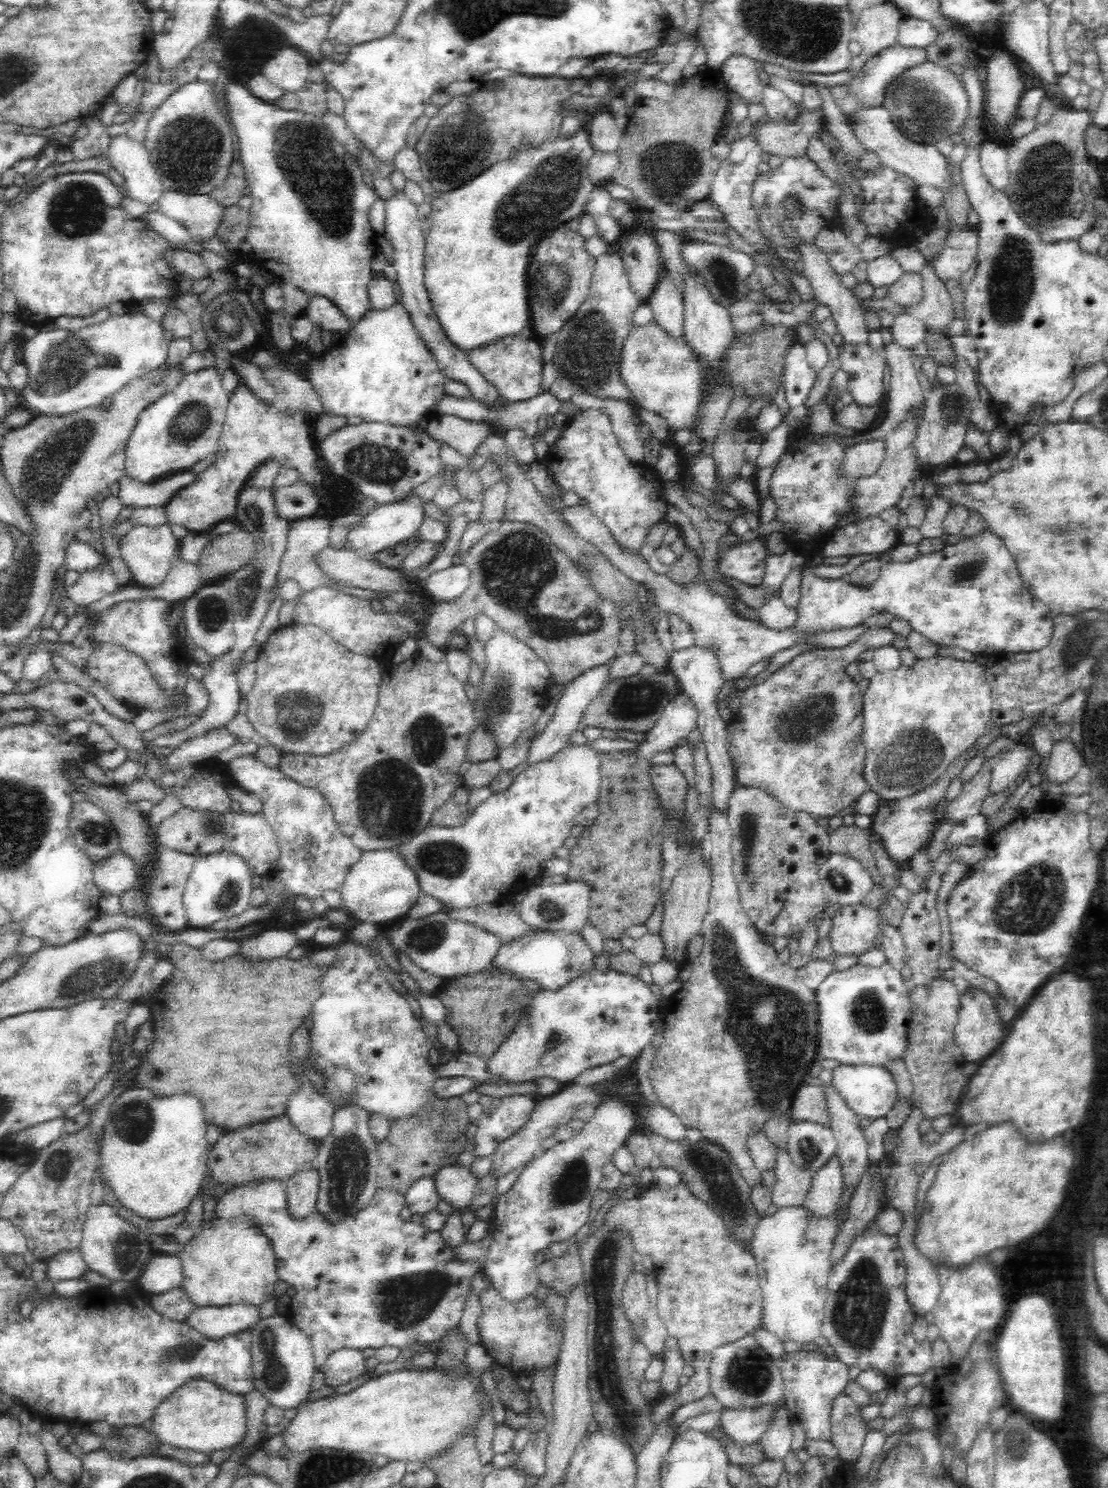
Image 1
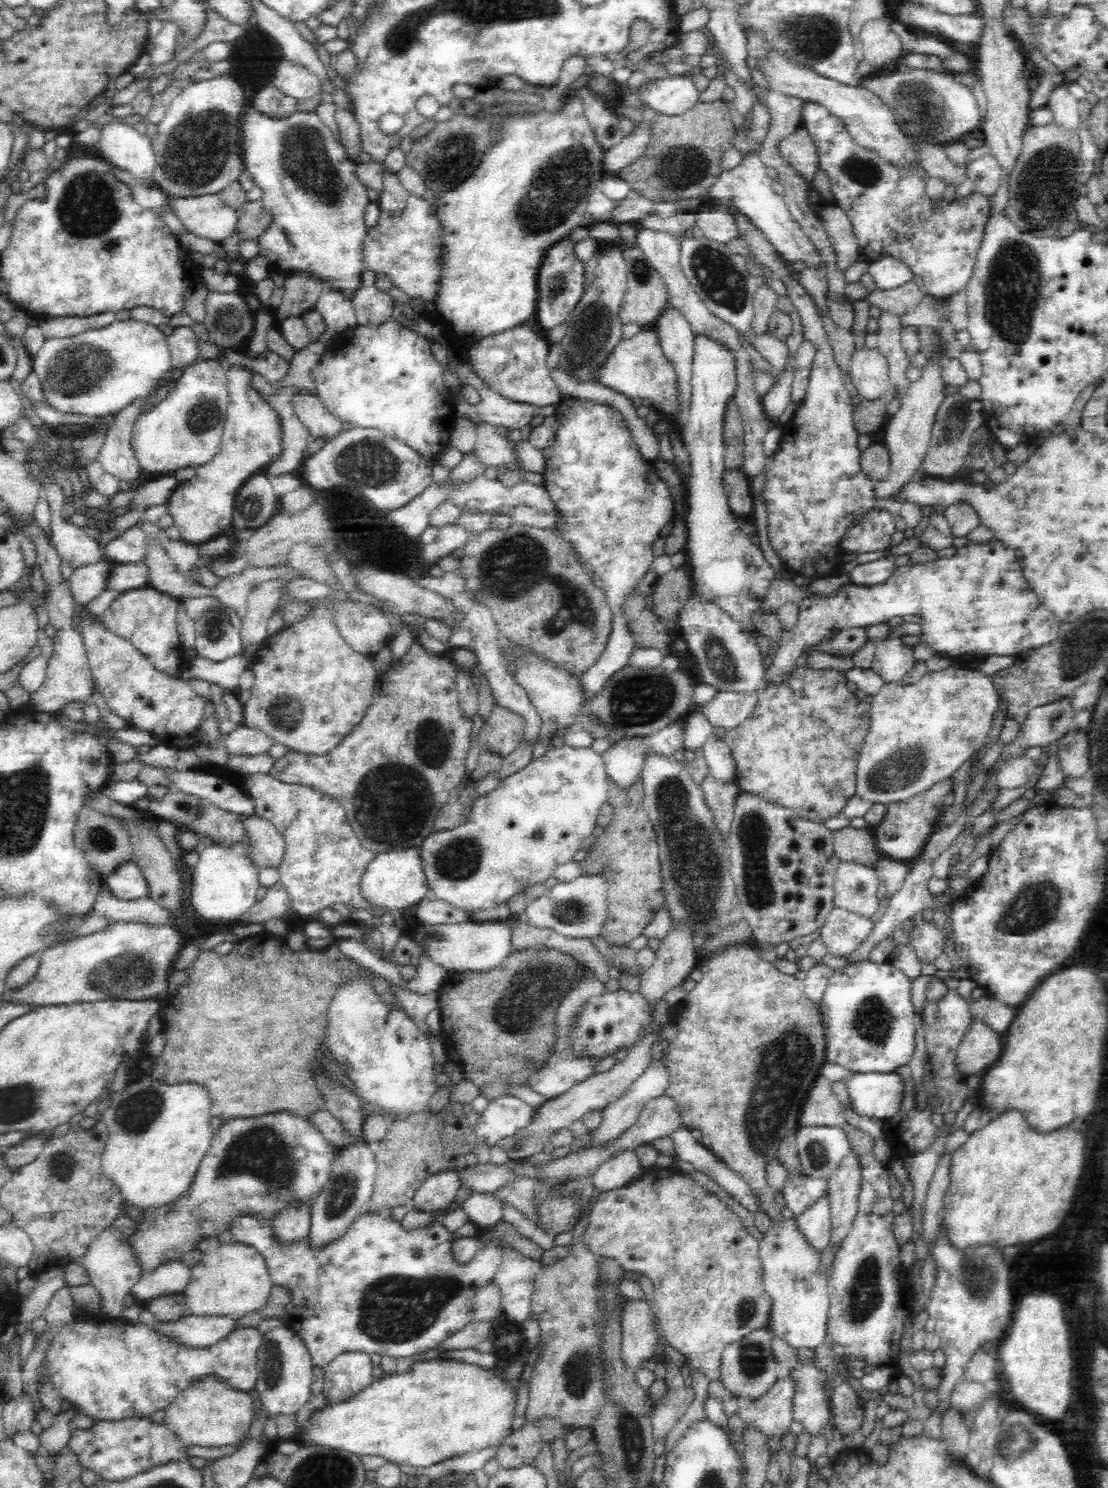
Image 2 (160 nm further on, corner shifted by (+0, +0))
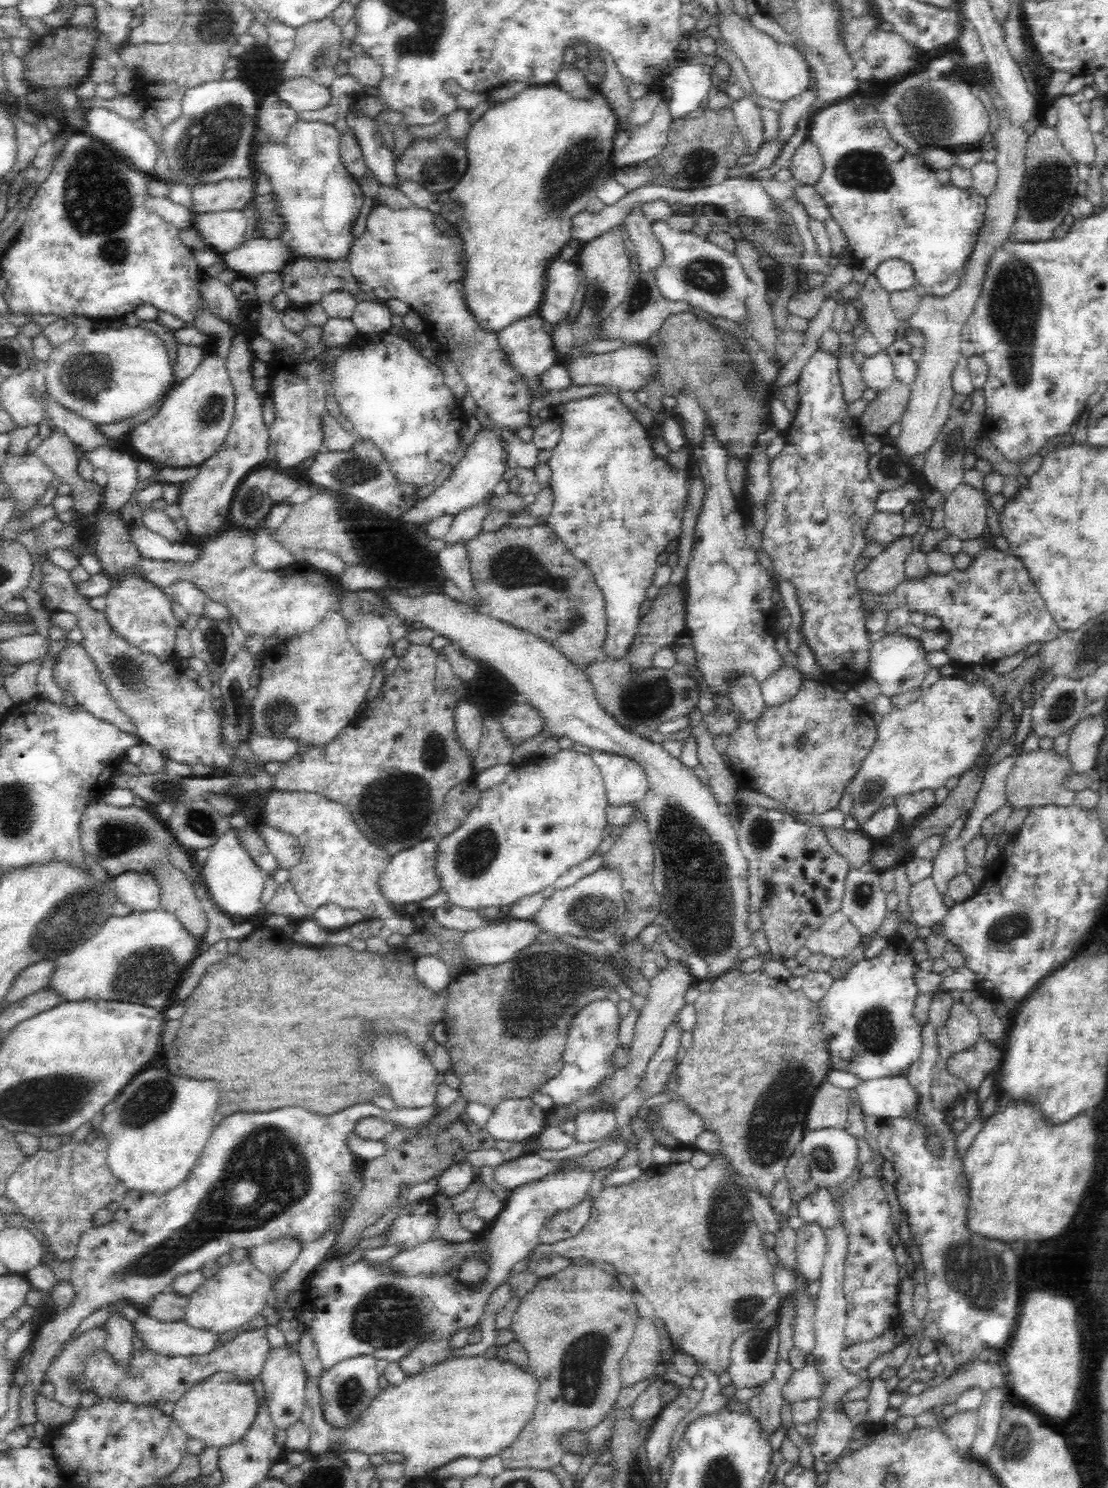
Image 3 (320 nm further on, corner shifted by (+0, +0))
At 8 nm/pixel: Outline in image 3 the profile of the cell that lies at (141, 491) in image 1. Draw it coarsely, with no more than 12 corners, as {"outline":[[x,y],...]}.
{"outline":[[112,444],[84,457],[108,476],[100,517],[118,512],[136,486],[139,461]]}

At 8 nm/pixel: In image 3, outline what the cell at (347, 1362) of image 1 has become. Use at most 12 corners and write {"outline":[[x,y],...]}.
{"outline":[[344,1358],[319,1378],[329,1425],[354,1418],[383,1381],[377,1359]]}

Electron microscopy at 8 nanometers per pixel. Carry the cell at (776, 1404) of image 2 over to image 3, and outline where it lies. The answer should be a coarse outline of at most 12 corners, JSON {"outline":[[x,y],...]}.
{"outline":[[805,1365],[784,1382],[780,1401],[818,1397],[822,1379]]}

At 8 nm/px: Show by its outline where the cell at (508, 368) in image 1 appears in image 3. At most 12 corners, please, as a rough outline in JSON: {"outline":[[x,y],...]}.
{"outline":[[538,315],[495,334],[502,361],[533,396],[556,362]]}

